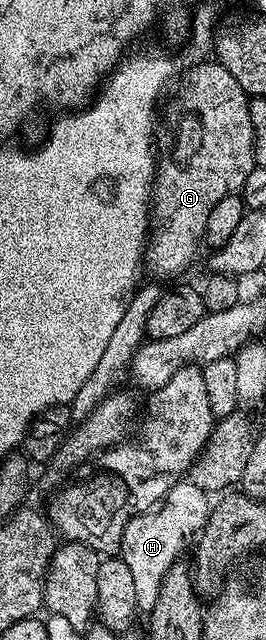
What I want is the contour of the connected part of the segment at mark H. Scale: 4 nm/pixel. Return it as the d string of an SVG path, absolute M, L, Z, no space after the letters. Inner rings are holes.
M183 478L172 486L172 490L161 504L149 512L141 512L139 516L133 516L132 519L126 521L120 557L128 564L129 572L133 575L133 583L136 586L136 602L143 613L149 614L152 606L156 606L156 598L160 598L160 582L164 582L164 574L168 574L172 565L179 563L181 556L178 555L185 550L186 543L190 539L191 543L206 527L211 507L211 497L192 483L189 478Z

